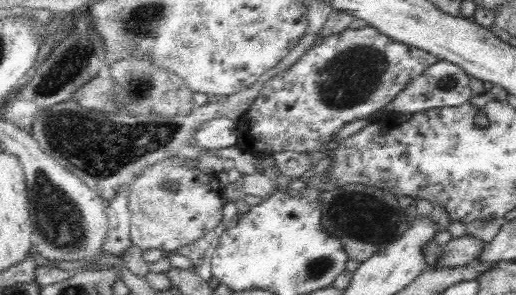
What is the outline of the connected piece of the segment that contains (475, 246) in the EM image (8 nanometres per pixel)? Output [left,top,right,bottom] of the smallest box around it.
[432,235,484,269]

